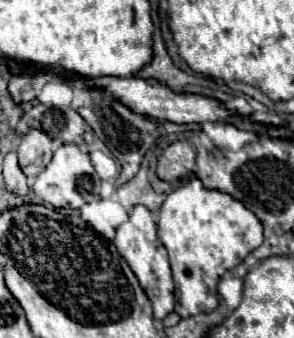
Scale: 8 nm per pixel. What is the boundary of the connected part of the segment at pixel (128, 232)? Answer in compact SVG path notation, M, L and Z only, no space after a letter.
M137 205L133 209L133 213L129 215L129 221L117 229L115 245L117 245L117 251L121 253L121 257L125 257L125 261L129 263L129 267L133 269L137 279L141 281L141 287L145 289L145 295L149 297L149 301L153 305L155 319L159 319L159 321L165 319L175 307L175 297L173 297L175 287L173 287L173 279L171 279L167 251L161 245L161 241L157 239L157 227L155 227L147 207Z

